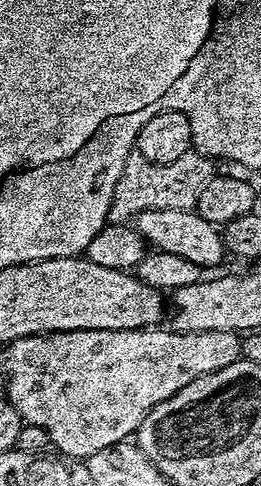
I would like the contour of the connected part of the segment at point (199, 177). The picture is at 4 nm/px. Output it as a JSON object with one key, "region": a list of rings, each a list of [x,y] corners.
{"region":[[[189,149],[178,161],[155,163],[146,156],[134,153],[122,169],[112,204],[108,210],[109,224],[131,224],[136,216],[152,209],[178,209],[196,211],[199,198],[210,181],[218,175],[217,164],[207,155]]]}

